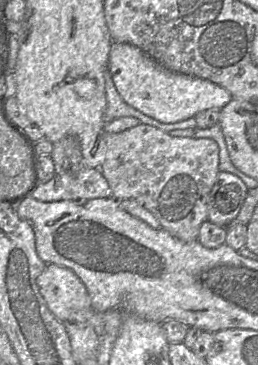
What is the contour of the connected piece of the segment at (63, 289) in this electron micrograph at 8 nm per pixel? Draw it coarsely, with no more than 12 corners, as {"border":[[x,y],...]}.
{"border":[[46,264],[37,284],[61,322],[96,313],[69,268]]}

